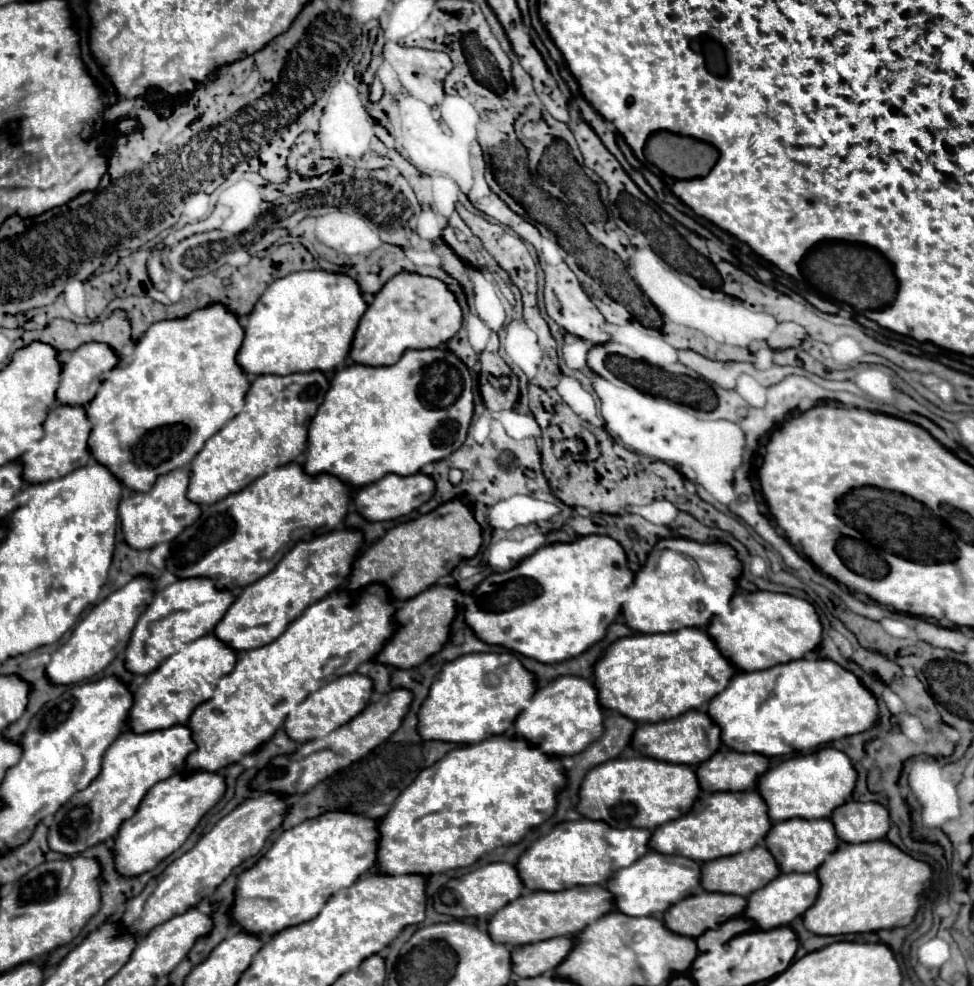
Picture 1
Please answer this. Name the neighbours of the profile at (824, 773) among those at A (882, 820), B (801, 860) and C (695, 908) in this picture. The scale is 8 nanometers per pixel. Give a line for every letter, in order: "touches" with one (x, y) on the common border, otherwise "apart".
A: touches (839, 807)
B: touches (802, 818)
C: apart

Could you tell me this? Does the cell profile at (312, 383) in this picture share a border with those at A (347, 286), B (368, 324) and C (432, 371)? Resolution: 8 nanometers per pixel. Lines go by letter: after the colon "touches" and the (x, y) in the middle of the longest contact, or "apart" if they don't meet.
A: touches (290, 373)
B: apart
C: touches (314, 415)

